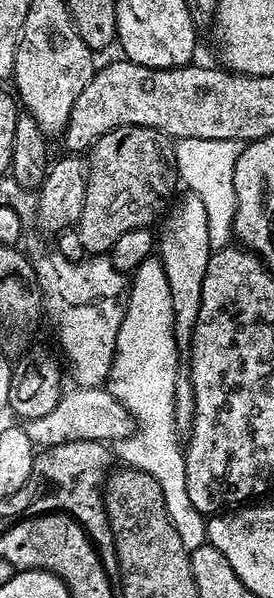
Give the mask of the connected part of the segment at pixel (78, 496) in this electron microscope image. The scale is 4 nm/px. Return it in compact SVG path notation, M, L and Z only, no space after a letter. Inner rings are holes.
M74 440L43 447L34 460L32 478L34 486L36 482L36 495L33 496L27 513L29 515L53 512L69 514L87 532L106 572L111 579L116 580L120 577L118 556L104 507L104 482L113 466L114 454L106 442Z

